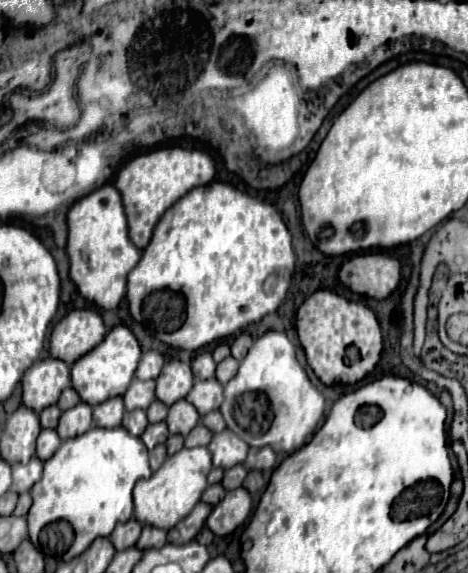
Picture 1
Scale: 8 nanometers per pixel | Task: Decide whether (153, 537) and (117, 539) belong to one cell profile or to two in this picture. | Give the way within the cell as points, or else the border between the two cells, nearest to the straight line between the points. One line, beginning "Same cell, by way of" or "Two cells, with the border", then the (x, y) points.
Two cells, with the border (136, 546), (142, 533), (143, 525)

